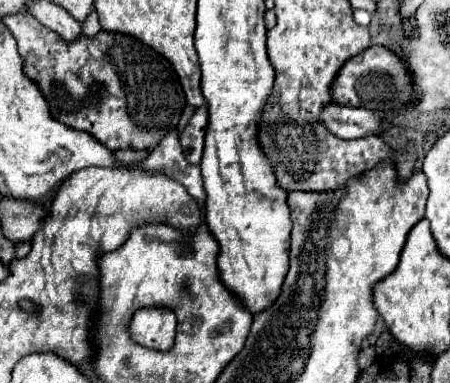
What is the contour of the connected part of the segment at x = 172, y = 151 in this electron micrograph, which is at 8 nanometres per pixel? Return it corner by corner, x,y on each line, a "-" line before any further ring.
178,129
168,131
166,139
162,139
158,145
154,145
154,149
150,149
150,155
142,167
144,169
148,167
148,171
164,169
164,173
168,177
176,179
178,183
182,183
198,203
202,203
206,199
200,167
186,161
184,153
180,149
180,143
178,143

